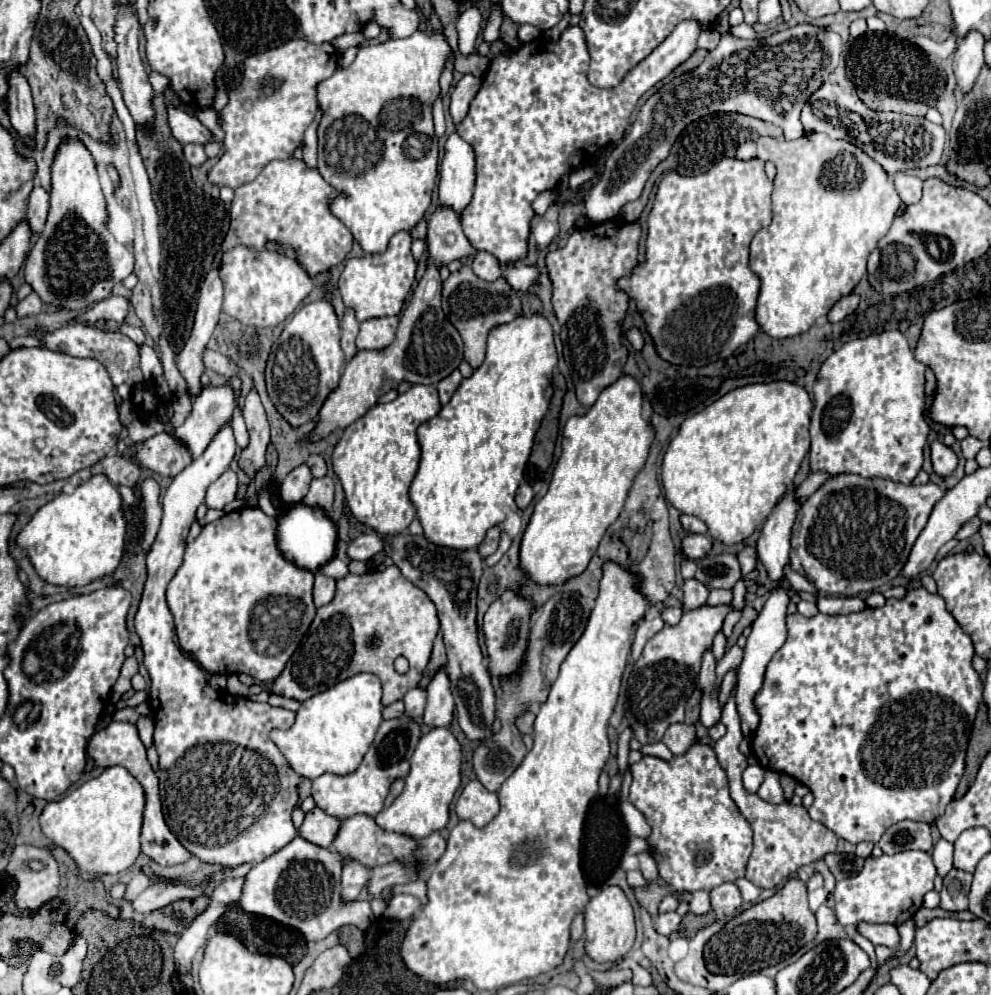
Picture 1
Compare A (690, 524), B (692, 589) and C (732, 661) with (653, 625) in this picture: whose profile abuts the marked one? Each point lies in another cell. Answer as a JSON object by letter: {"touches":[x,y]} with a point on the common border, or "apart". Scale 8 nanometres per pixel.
{"A":"apart","B":"apart","C":"apart"}

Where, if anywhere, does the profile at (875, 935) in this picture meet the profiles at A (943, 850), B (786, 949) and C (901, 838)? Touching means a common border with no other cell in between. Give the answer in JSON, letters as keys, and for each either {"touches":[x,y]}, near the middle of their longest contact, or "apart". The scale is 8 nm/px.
{"A":"apart","B":"apart","C":"apart"}

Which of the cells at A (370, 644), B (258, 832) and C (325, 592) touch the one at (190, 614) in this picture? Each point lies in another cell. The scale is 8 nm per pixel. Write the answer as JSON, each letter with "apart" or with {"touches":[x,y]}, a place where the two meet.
{"A":{"touches":[299,646]},"B":{"touches":[173,617]},"C":{"touches":[312,591]}}

